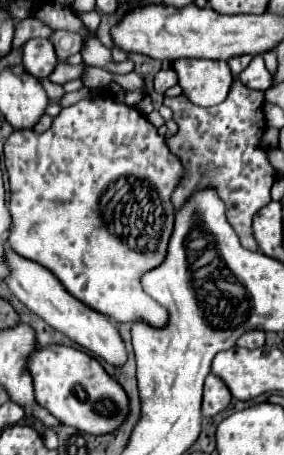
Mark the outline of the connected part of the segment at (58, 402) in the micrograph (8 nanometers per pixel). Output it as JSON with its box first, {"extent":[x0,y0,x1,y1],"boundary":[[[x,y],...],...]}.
{"extent":[27,345,129,435],"boundary":[[[51,345],[41,351],[37,349],[27,367],[35,383],[35,401],[63,425],[91,435],[103,435],[119,429],[123,419],[129,417],[129,397],[125,389],[85,351],[67,345]]]}

